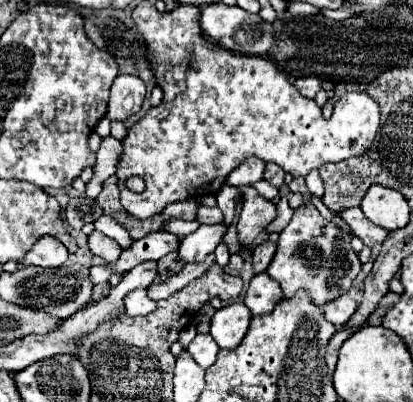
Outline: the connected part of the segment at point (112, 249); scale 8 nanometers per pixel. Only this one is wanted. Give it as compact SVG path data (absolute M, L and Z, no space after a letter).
M97 230L88 236L88 246L94 255L107 260L107 262L117 260L121 254L121 246L113 238L109 238Z

